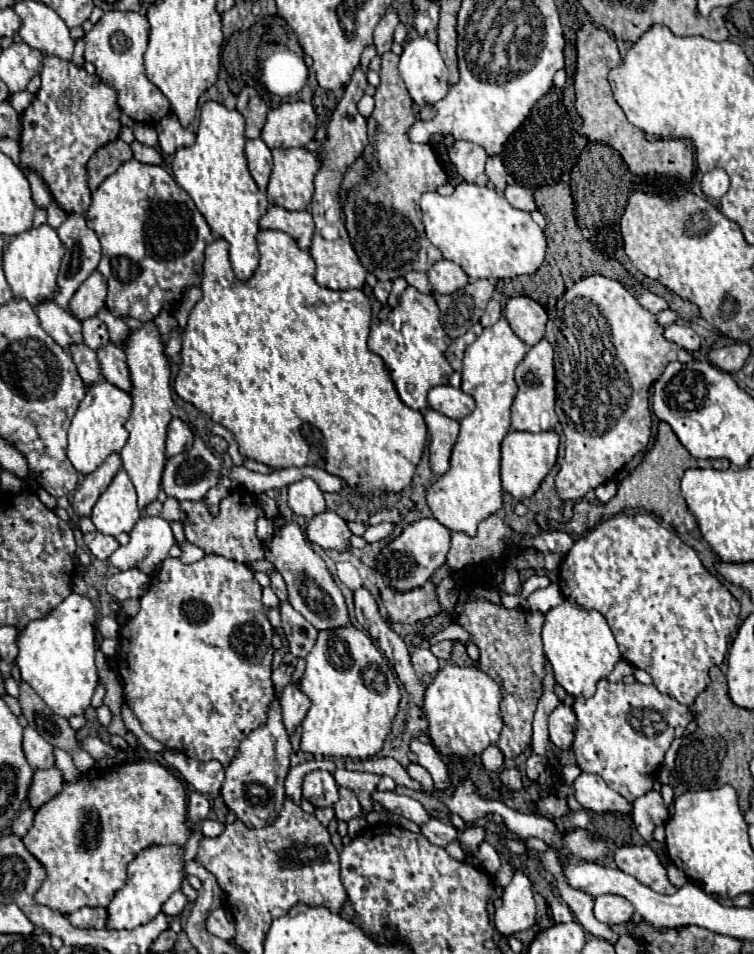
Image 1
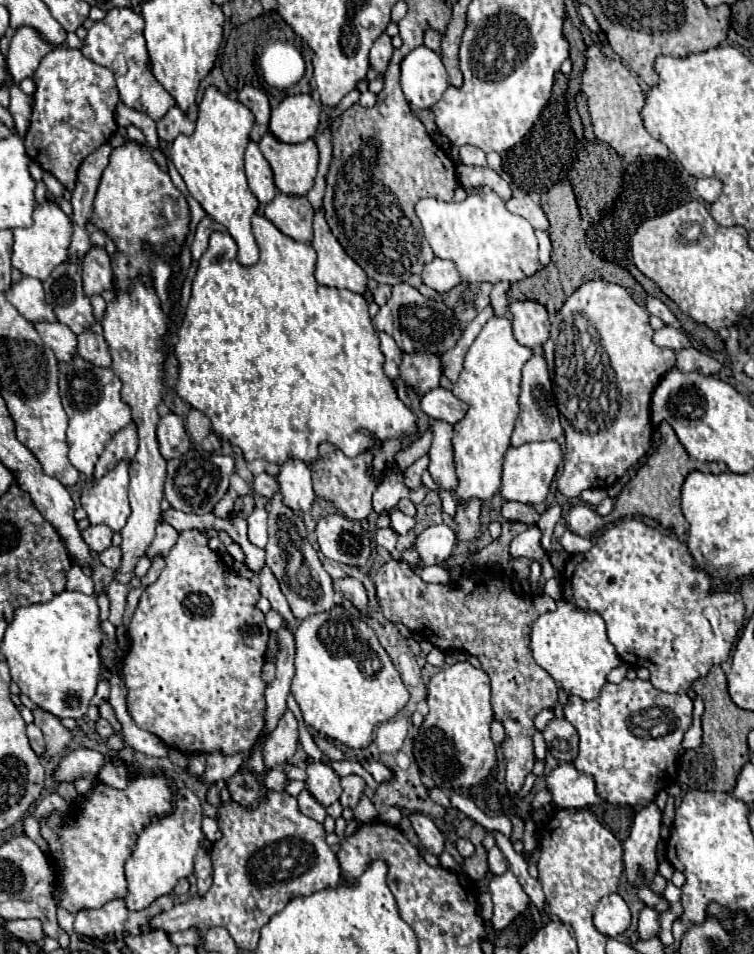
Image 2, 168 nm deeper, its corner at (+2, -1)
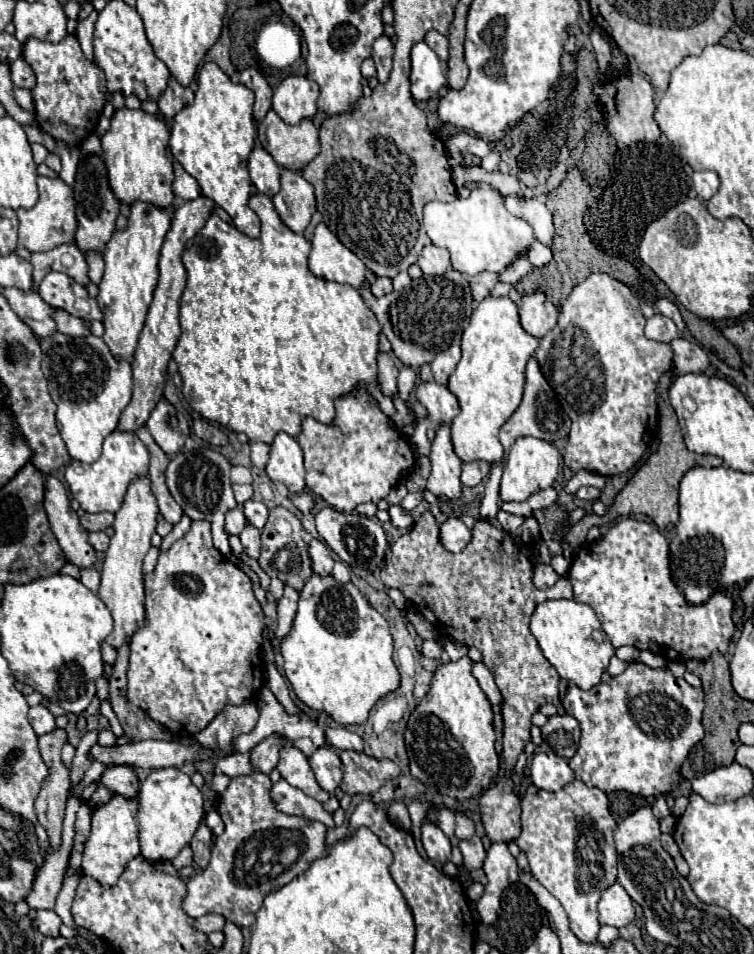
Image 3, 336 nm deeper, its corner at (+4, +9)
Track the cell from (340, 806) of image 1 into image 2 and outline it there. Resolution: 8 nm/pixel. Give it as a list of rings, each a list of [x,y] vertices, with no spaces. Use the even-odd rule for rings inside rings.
[[[347,775],[347,777],[341,779],[341,787],[343,787],[341,805],[355,809],[355,805],[359,803],[359,799],[365,793],[365,781],[363,781],[363,777],[359,777],[359,775]]]

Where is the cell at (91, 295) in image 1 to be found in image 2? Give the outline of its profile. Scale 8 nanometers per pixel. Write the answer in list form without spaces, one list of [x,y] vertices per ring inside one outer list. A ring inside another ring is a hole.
[[[93,245],[83,257],[83,287],[85,295],[91,297],[105,289],[111,289],[113,269],[107,251],[99,245]]]

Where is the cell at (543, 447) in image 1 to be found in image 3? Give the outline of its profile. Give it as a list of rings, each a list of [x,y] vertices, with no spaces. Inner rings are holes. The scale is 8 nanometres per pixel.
[[[519,437],[513,443],[509,459],[503,469],[501,489],[499,489],[501,501],[525,501],[531,493],[551,487],[557,479],[557,471],[559,471],[559,449],[553,443],[541,441],[537,437]]]

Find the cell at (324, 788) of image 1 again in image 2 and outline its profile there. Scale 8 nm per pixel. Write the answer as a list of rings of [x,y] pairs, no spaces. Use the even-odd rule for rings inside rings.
[[[311,763],[307,767],[307,789],[321,805],[331,805],[339,801],[341,795],[341,783],[339,775],[327,765],[327,763]]]

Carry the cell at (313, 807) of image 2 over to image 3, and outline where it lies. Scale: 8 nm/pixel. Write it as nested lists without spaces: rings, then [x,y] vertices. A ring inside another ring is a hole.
[[[281,779],[279,783],[273,785],[271,797],[275,799],[277,809],[283,813],[301,815],[301,817],[307,817],[311,821],[321,821],[326,827],[335,827],[332,815],[323,809],[323,805],[319,801],[305,795],[301,789],[289,785],[285,779]]]

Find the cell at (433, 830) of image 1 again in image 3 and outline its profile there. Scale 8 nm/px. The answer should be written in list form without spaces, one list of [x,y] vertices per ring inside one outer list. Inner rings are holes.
[[[473,835],[471,839],[463,839],[459,841],[459,849],[463,853],[463,863],[469,869],[479,869],[483,865],[485,859],[485,847],[481,843],[481,839],[477,835]]]

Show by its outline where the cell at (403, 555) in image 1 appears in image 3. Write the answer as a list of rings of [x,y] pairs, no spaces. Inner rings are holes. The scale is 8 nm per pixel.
[[[449,517],[439,529],[441,529],[441,533],[439,533],[441,545],[447,551],[453,551],[453,553],[461,551],[469,543],[469,539],[471,539],[471,529],[467,529],[463,525],[463,521],[457,519],[457,517]]]

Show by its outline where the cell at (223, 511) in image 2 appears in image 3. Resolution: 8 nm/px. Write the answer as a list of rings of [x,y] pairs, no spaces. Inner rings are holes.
[[[193,521],[191,529],[179,541],[175,541],[169,547],[169,551],[159,555],[155,569],[151,573],[147,573],[143,579],[145,579],[145,625],[141,625],[141,629],[137,629],[137,633],[129,641],[131,659],[129,659],[129,669],[127,669],[127,683],[129,683],[127,701],[137,705],[139,709],[145,709],[145,713],[149,713],[149,717],[153,717],[153,721],[165,725],[171,731],[171,735],[175,735],[175,737],[189,737],[191,735],[193,737],[201,729],[205,729],[205,725],[209,725],[209,721],[213,721],[213,717],[217,717],[217,713],[221,713],[221,709],[225,709],[225,705],[243,705],[245,701],[255,699],[257,693],[261,691],[263,663],[259,657],[259,647],[261,647],[261,639],[263,639],[265,615],[263,615],[259,601],[253,595],[249,577],[235,563],[231,563],[227,557],[223,557],[213,547],[209,521]]]

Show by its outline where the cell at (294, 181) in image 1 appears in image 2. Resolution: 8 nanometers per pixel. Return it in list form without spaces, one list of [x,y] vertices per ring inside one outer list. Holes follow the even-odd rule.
[[[267,131],[259,141],[259,149],[269,161],[275,185],[281,193],[307,195],[313,187],[319,161],[319,151],[313,139],[303,143],[283,143]]]

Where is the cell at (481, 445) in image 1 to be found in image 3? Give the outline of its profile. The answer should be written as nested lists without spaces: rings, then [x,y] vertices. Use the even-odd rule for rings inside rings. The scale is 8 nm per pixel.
[[[485,297],[473,311],[461,339],[461,361],[447,383],[461,405],[461,413],[451,423],[451,439],[463,463],[485,461],[493,467],[503,459],[499,429],[521,403],[525,365],[537,345],[539,339],[523,331],[517,305],[509,297]]]

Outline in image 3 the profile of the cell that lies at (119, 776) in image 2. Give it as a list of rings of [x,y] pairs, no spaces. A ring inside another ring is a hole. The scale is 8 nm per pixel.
[[[111,765],[103,771],[101,783],[111,791],[123,797],[135,797],[139,793],[139,779],[135,771],[127,765]]]

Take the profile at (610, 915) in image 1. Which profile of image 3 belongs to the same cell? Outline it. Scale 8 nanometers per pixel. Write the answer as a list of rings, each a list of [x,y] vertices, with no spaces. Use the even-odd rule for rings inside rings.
[[[613,883],[609,889],[601,893],[597,913],[601,925],[613,925],[613,927],[625,927],[635,917],[633,901],[619,883]]]

